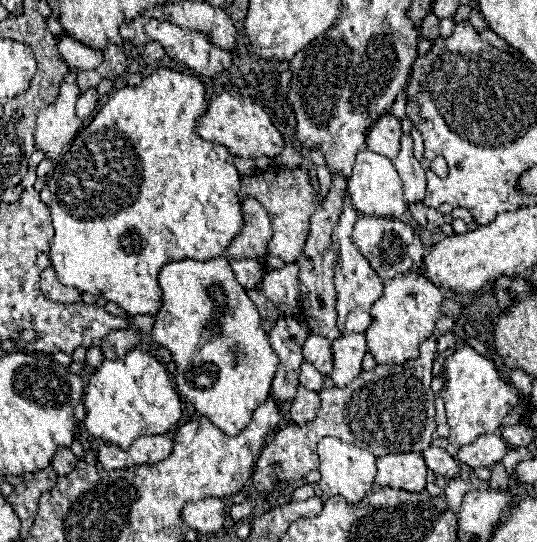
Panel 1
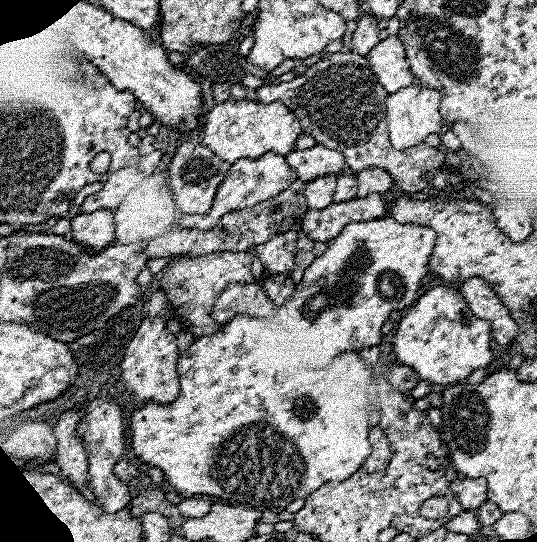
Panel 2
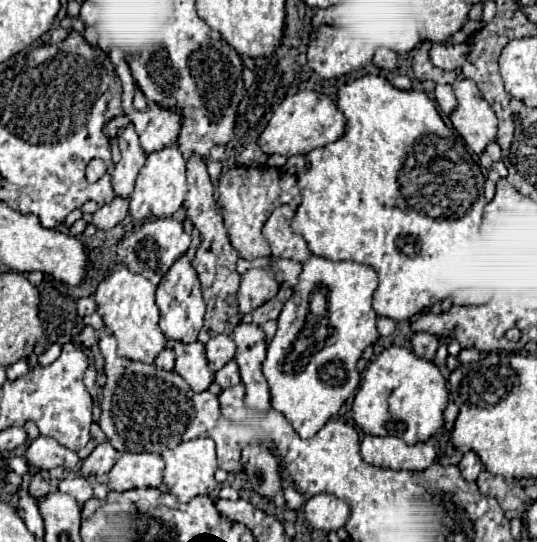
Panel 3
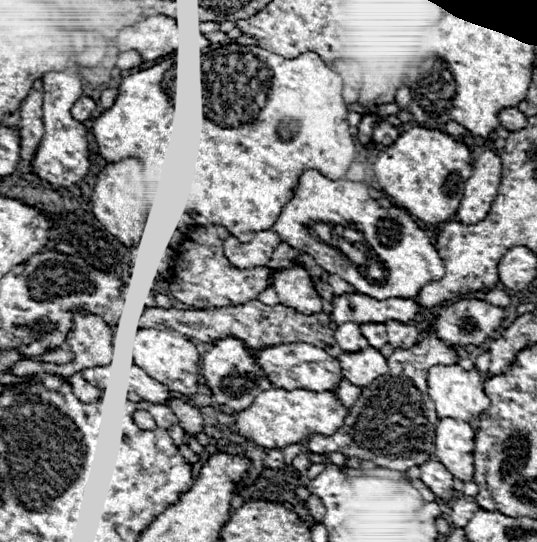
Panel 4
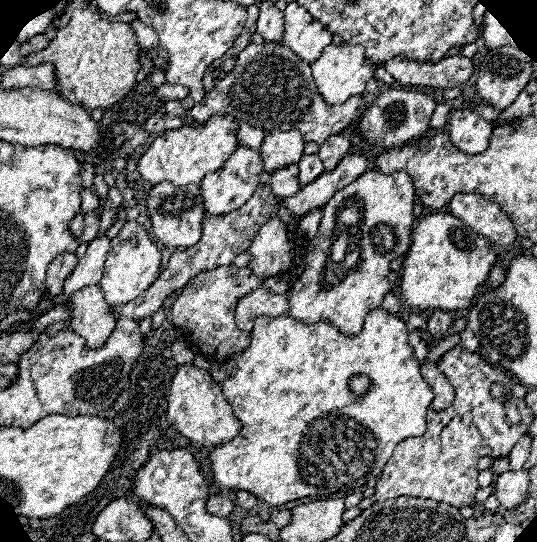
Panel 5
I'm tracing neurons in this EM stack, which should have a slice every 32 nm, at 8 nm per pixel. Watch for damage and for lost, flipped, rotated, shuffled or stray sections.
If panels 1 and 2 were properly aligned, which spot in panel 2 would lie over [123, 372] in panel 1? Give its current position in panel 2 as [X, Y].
[423, 358]

